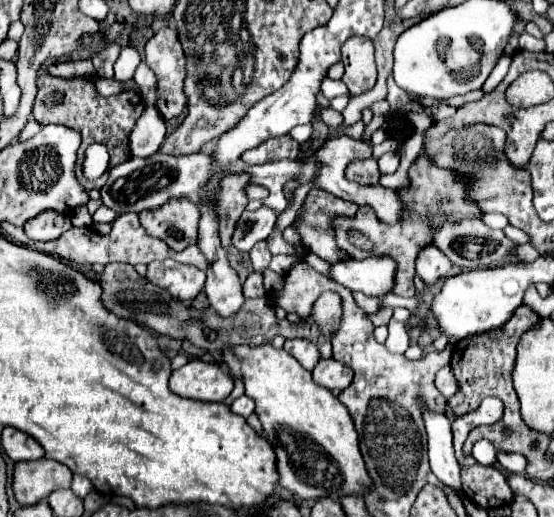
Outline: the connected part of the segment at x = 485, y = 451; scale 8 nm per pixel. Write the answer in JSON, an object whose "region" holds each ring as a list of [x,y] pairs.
{"region":[[[480,439],[472,447],[472,457],[482,465],[494,465],[496,463],[496,449],[494,449],[494,445],[490,441]]]}

